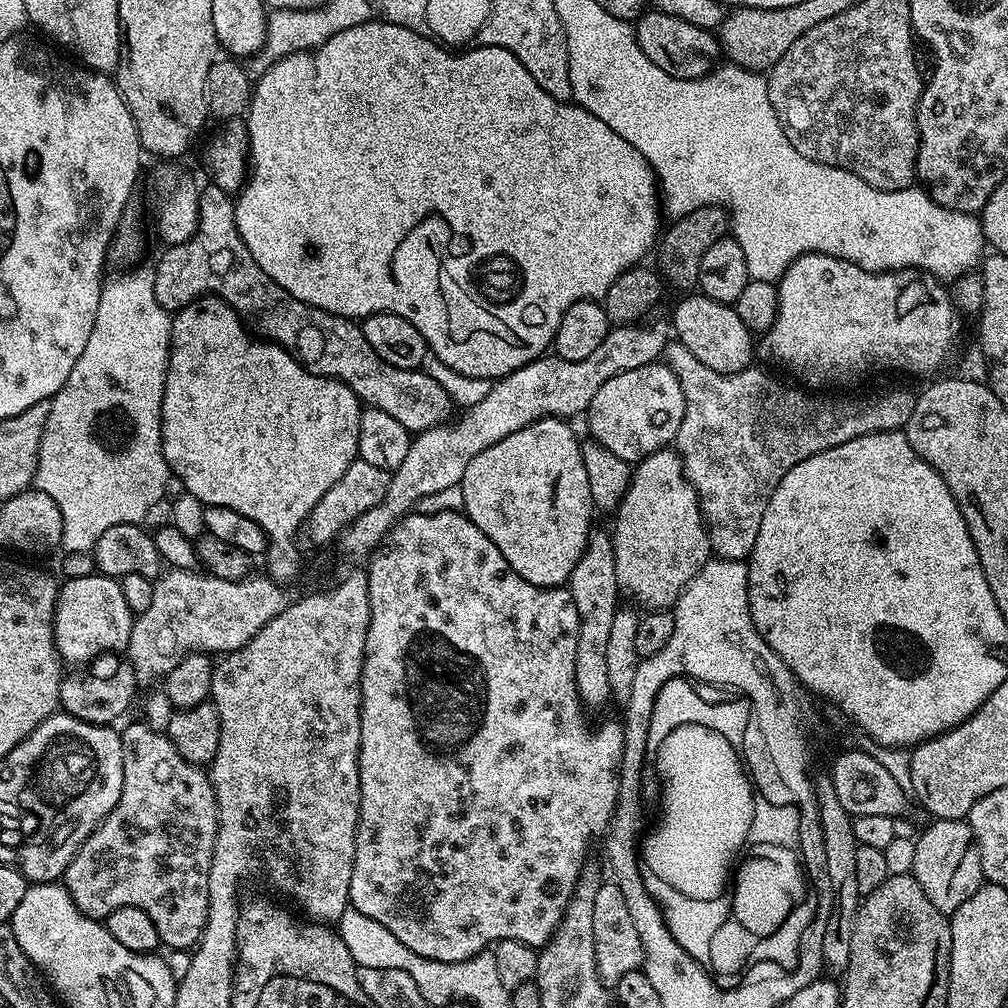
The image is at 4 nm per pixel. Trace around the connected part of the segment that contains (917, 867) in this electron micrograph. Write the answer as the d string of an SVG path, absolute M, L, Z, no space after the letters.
M933 819L931 823L921 836L915 837L914 866L910 874L918 886L922 886L926 898L930 898L940 912L950 914L985 883L984 871L976 848L976 837L972 835L967 819Z

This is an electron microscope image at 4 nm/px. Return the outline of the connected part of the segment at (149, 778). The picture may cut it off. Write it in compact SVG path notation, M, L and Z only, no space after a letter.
M146 722L128 724L120 732L122 742L122 794L110 810L110 814L82 842L82 846L74 854L70 866L62 877L62 883L68 889L70 898L76 903L76 908L92 920L103 921L114 910L122 906L138 906L138 910L146 910L150 921L154 922L157 938L168 950L192 950L200 942L200 936L208 921L208 875L212 865L212 851L216 841L216 791L212 789L209 773L201 765L192 764L174 746L174 742L163 731L151 728Z

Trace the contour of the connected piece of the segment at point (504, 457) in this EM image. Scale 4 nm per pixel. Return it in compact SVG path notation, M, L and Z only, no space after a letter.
M545 416L526 425L522 430L514 430L514 434L506 434L506 438L502 438L502 442L494 442L494 446L486 446L486 450L482 450L482 454L474 454L474 458L470 458L470 466L466 466L466 474L459 482L464 499L463 515L472 520L474 526L478 526L478 530L482 530L482 534L486 534L486 538L490 538L490 542L494 542L494 546L498 546L502 558L506 558L506 562L510 562L512 569L523 580L539 588L558 588L567 585L578 558L582 558L582 554L588 549L589 539L594 532L592 529L594 505L590 494L590 478L586 474L586 466L582 466L582 450L580 449L582 440L581 437L578 438L572 433L572 428L568 424L571 423L567 419Z

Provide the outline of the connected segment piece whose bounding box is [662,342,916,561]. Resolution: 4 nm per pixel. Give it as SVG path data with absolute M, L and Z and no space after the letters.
M670 342L664 347L662 360L678 378L686 398L686 410L682 426L678 426L674 448L680 453L686 478L694 486L696 497L700 500L700 512L708 525L708 541L712 551L722 560L747 561L751 556L758 538L758 526L762 526L762 514L778 482L782 482L782 478L790 474L798 462L814 454L822 454L822 450L842 446L842 442L850 442L859 436L903 429L916 405L916 396L900 388L884 392L881 396L872 396L869 400L851 400L848 396L835 400L832 396L813 394L800 386L791 388L767 376L757 366L723 376L710 370L710 366L702 366L702 362L698 362L698 358L694 358L694 354L690 354L690 350L679 342Z

